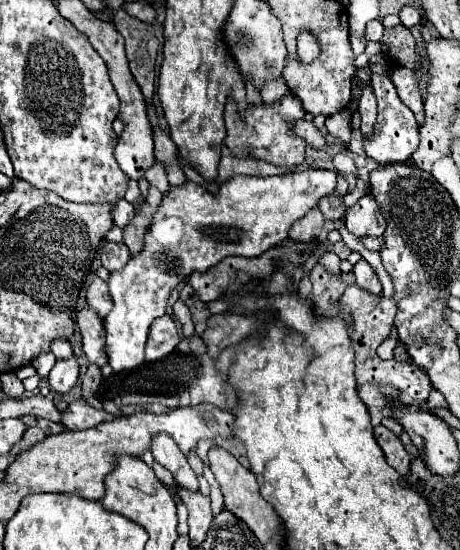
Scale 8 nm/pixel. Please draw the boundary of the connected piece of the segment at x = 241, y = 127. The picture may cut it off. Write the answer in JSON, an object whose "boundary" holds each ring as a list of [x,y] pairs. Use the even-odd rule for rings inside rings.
{"boundary":[[[285,96],[281,102],[273,106],[247,108],[241,122],[237,106],[233,106],[233,102],[229,100],[225,110],[225,124],[227,124],[225,146],[237,158],[255,158],[281,168],[297,168],[305,160],[305,140],[301,140],[291,132],[291,122],[303,116],[305,116],[305,108],[301,100],[297,100],[297,96]]]}

